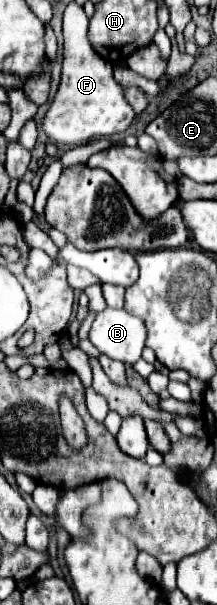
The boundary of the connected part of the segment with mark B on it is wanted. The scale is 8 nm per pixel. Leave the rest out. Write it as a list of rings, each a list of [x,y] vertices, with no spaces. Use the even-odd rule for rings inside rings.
[[[106,308],[96,314],[88,338],[100,354],[124,364],[134,364],[142,354],[146,328],[140,318],[126,310]]]

